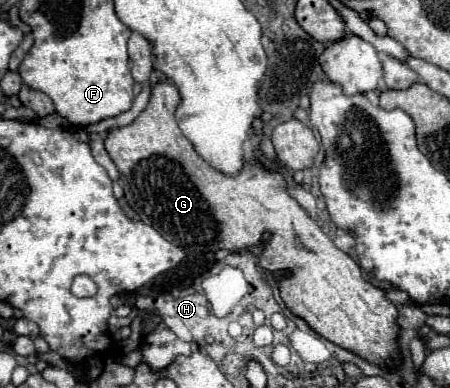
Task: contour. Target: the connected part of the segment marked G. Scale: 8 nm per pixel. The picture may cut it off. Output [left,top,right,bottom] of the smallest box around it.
[106,82,400,368]

